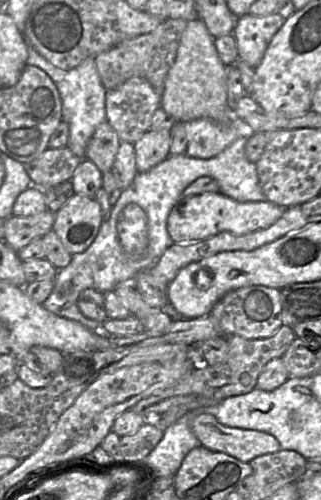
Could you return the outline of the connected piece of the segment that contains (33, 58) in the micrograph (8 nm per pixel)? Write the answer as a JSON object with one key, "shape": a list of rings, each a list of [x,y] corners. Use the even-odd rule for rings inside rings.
{"shape":[[[27,43],[27,64],[34,65],[45,71],[56,84],[62,100],[62,120],[69,125],[69,149],[81,160],[86,159],[86,148],[96,128],[107,121],[106,88],[101,82],[95,57],[88,57],[76,68],[64,71],[42,57]]]}

